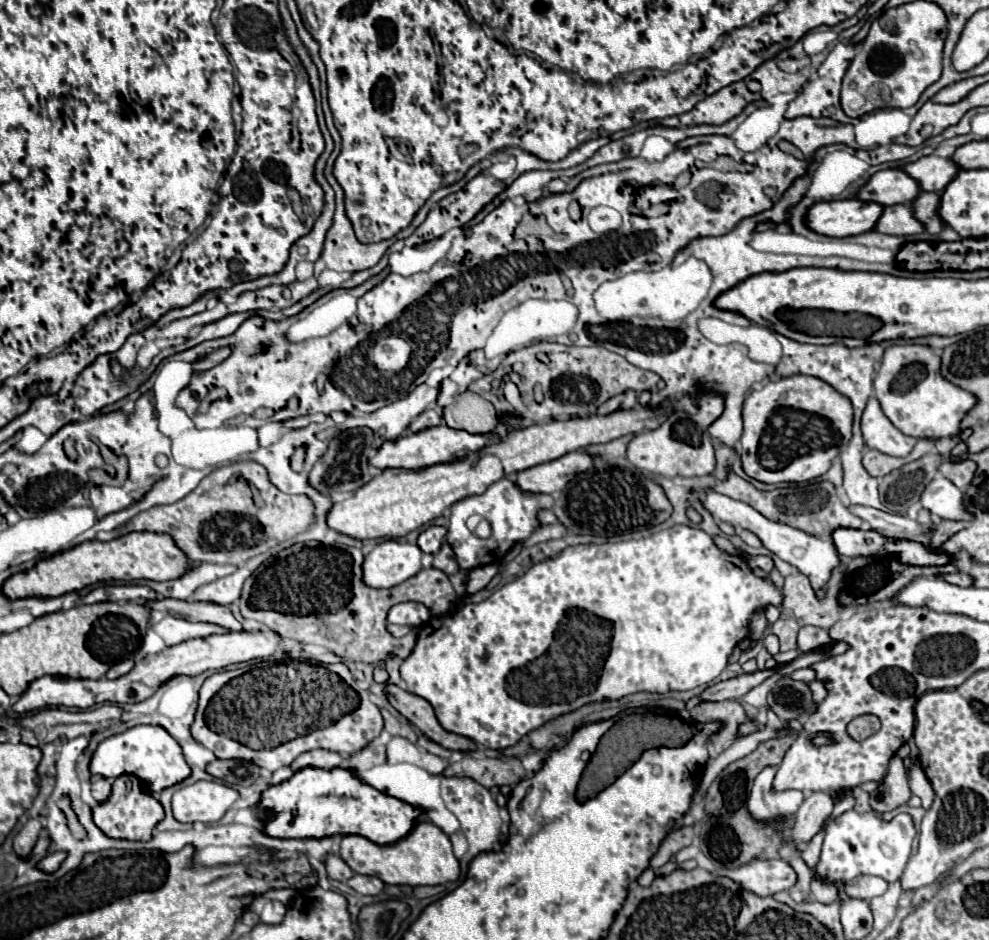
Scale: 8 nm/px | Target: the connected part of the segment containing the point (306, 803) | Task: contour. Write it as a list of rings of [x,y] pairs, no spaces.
[[[314,767],[296,771],[288,781],[266,789],[260,805],[268,813],[274,811],[274,817],[270,817],[264,827],[264,831],[272,837],[322,839],[328,835],[362,835],[378,845],[390,845],[404,837],[420,813],[420,809],[412,809],[412,805],[404,805],[404,801],[388,797],[362,783],[352,771],[326,771]]]

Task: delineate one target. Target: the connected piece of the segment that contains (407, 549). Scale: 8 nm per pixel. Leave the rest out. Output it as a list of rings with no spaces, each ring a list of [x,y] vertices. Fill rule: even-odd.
[[[382,541],[362,561],[362,581],[368,587],[394,587],[422,569],[422,551],[412,543]]]

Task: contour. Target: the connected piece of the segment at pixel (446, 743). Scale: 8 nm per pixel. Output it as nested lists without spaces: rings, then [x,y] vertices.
[[[388,683],[384,687],[384,693],[386,693],[386,699],[390,701],[390,705],[398,713],[402,713],[412,725],[416,725],[426,737],[430,737],[438,745],[442,745],[446,749],[452,749],[452,751],[464,751],[464,753],[474,751],[472,741],[468,741],[466,737],[460,737],[456,733],[446,731],[438,723],[432,705],[426,699],[422,699],[418,695],[412,695],[412,693],[408,693],[408,691],[392,685],[392,683]]]

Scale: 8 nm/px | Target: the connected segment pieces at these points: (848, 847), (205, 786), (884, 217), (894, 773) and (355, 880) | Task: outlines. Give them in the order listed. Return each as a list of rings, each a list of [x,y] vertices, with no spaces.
[[[846,811],[838,817],[824,821],[824,843],[820,859],[816,863],[816,877],[828,883],[848,883],[858,875],[878,875],[886,881],[898,881],[910,859],[912,841],[916,837],[914,821],[908,813],[898,813],[890,821],[884,821],[874,811],[858,813]]]
[[[196,781],[172,797],[172,813],[180,823],[216,823],[238,799],[238,791],[218,781]]]
[[[890,205],[882,209],[880,219],[874,225],[874,231],[886,235],[914,235],[922,233],[924,227],[912,215],[912,205]]]
[[[894,755],[890,761],[890,769],[888,769],[886,779],[878,785],[876,791],[870,793],[870,807],[876,813],[888,813],[888,811],[908,803],[910,795],[912,793],[908,787],[906,769],[902,765],[902,759],[898,755]]]
[[[354,875],[348,879],[348,885],[362,895],[378,895],[384,889],[384,883],[374,875]]]

